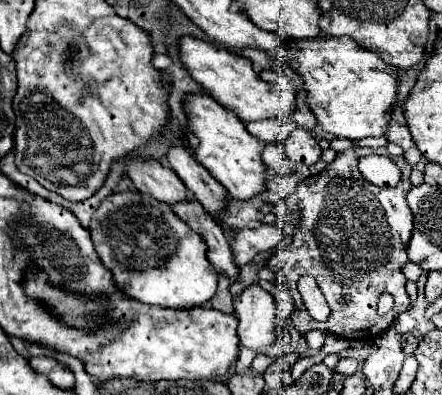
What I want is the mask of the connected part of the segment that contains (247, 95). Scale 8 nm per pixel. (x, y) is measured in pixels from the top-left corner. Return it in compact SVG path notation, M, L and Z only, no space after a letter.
M193 36L179 38L179 58L187 68L189 76L205 88L205 92L219 102L223 108L229 108L241 122L253 122L273 116L289 116L295 110L295 90L287 86L283 92L275 92L267 82L251 70L251 60L237 56L225 48L215 46L213 42L197 40Z

